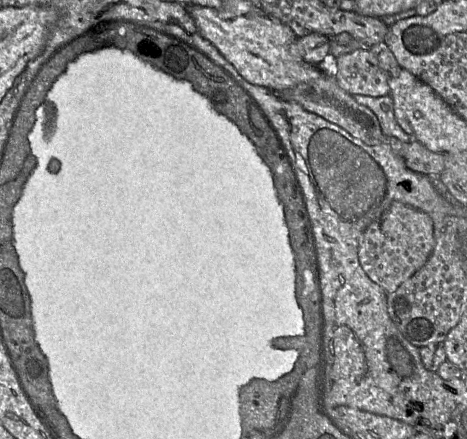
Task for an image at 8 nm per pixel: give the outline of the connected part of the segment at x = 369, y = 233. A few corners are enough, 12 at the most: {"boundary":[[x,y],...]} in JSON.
{"boundary":[[393,202],[364,231],[366,275],[388,294],[427,263],[431,217]]}

